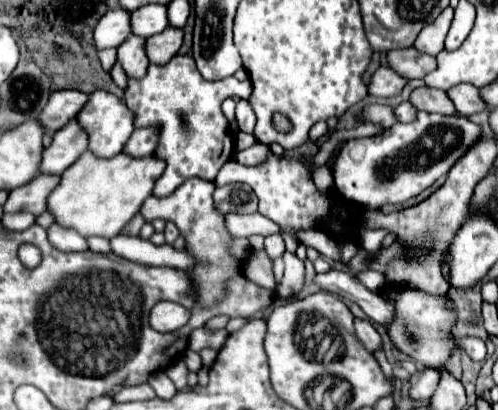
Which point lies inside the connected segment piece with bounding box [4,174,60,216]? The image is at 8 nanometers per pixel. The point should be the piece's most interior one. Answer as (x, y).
(31, 197)

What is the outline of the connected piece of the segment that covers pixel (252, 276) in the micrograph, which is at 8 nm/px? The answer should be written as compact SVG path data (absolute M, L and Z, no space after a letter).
M264 250L250 254L246 264L242 266L242 274L262 288L268 288L268 290L276 288L276 280L272 274L272 260L266 256Z

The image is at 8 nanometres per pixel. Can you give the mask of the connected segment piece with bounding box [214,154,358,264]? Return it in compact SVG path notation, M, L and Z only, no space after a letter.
M274 154L268 156L268 160L260 166L242 166L238 162L228 162L226 166L222 166L222 170L218 172L214 184L216 186L226 186L232 182L242 182L248 184L258 200L260 200L260 208L258 212L270 220L274 220L276 224L282 226L282 230L286 234L294 234L294 230L298 228L316 228L316 226L330 226L330 230L340 238L340 248L342 248L342 262L348 264L350 258L358 252L358 244L354 240L344 240L342 236L348 234L350 230L350 204L336 200L334 194L322 194L316 190L312 176L308 172L308 168L304 168L300 162L290 160L290 158L278 158Z

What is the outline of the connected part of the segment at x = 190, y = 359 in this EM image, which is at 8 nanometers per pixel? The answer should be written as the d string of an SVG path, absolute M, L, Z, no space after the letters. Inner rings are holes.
M188 350L188 352L186 352L184 362L186 362L186 366L188 366L190 372L198 372L198 370L202 368L202 358L200 358L200 354L194 352L194 350Z

